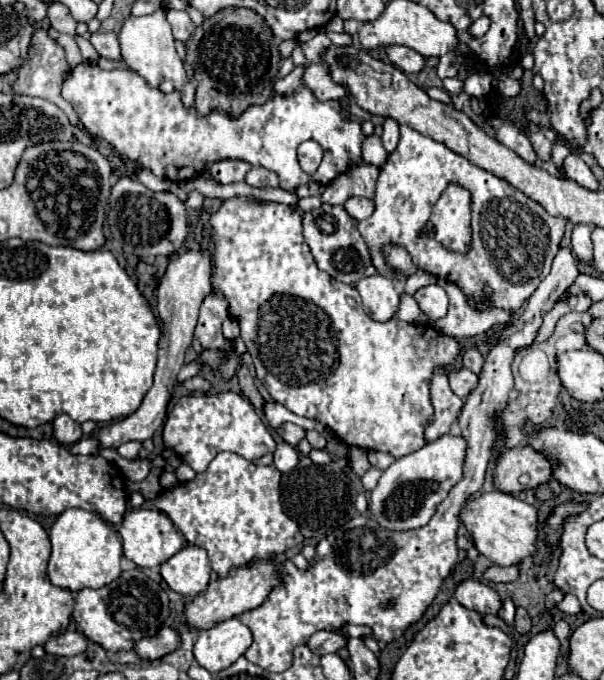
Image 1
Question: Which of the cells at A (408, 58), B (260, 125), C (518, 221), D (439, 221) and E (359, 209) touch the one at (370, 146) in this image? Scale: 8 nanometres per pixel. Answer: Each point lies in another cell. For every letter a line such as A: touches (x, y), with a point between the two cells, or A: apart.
A: apart
B: touches (361, 148)
C: touches (385, 161)
D: apart
E: apart

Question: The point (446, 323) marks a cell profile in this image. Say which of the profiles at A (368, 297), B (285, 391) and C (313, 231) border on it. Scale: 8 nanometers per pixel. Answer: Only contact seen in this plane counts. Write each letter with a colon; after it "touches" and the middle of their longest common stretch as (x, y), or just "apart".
A: apart
B: touches (446, 335)
C: apart

